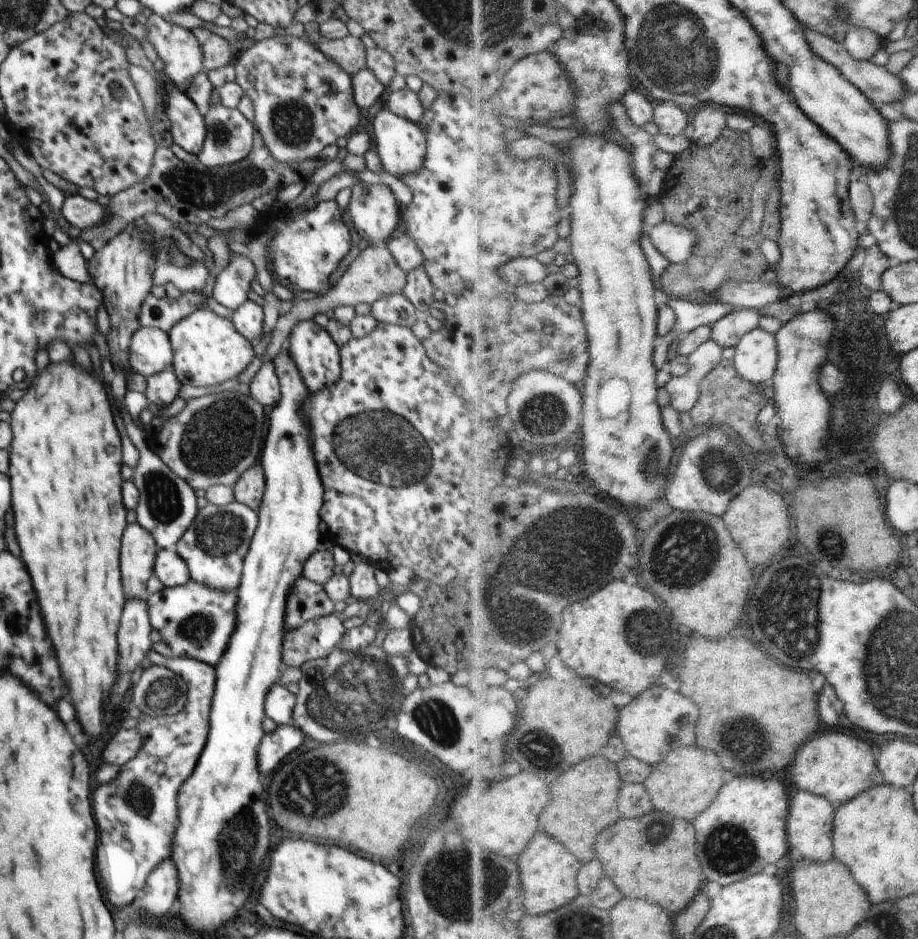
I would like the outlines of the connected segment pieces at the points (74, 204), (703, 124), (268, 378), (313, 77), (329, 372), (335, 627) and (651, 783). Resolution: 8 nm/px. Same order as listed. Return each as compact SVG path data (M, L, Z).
M79 194L65 198L61 212L70 225L80 230L88 230L108 220L108 206L86 199Z
M711 107L703 109L694 120L694 146L698 149L714 146L729 127L729 120L730 116L722 110L713 110Z
M264 362L249 384L250 396L264 406L275 407L280 400L281 390L274 362Z
M280 32L274 37L256 41L250 46L250 48L243 52L239 59L235 61L235 74L235 81L243 88L245 94L249 96L249 99L252 100L252 104L254 104L253 128L258 130L258 134L260 134L260 142L270 150L270 154L272 154L274 160L278 160L278 162L296 162L297 164L299 161L306 160L306 158L312 159L313 157L318 156L326 146L337 143L339 138L352 136L352 130L358 126L361 120L360 106L354 102L354 92L352 92L353 76L348 74L348 72L344 72L342 66L338 66L336 62L332 62L330 58L326 58L326 54L322 54L317 46L314 46L314 44L311 43L311 40L308 37L298 37L289 32Z
M313 319L298 322L292 327L292 332L288 334L286 346L290 358L294 360L302 382L310 392L320 392L324 386L332 386L340 380L342 368L340 365L340 352L338 345L332 340L332 337Z
M337 614L309 620L296 630L285 631L282 660L298 668L312 659L326 658L339 648L344 634L346 628Z
M684 746L668 754L666 760L654 766L654 774L645 782L658 810L666 810L674 816L688 820L696 820L706 808L710 808L724 784L726 780L720 756L712 750L702 750L696 746Z

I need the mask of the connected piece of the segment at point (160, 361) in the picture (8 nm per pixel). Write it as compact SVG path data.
M140 327L130 338L130 366L134 373L148 378L173 366L174 352L166 332Z

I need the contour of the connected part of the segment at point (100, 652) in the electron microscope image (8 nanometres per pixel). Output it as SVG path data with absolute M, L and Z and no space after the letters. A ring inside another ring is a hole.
M60 362L60 364L50 364L44 372L40 372L32 386L26 390L26 394L15 402L14 410L11 412L10 426L12 429L13 439L9 450L9 466L10 480L12 480L12 508L14 508L14 518L16 518L16 540L22 548L22 562L26 564L26 570L32 578L34 584L34 592L38 596L38 604L42 610L42 618L46 624L46 632L48 638L52 640L52 646L56 650L56 658L58 658L58 666L60 666L60 674L68 686L68 696L70 702L76 710L76 720L80 722L82 730L86 732L86 736L90 740L96 740L104 728L106 728L106 704L110 700L112 694L112 686L118 680L118 626L120 626L120 618L124 610L126 597L122 590L122 580L120 580L120 540L126 528L126 508L122 504L122 478L120 478L120 464L122 464L122 442L118 436L118 430L114 426L114 418L112 418L112 408L110 408L110 400L108 394L104 392L102 384L94 378L95 371L92 376L88 372L84 372L82 368L74 366L72 362Z

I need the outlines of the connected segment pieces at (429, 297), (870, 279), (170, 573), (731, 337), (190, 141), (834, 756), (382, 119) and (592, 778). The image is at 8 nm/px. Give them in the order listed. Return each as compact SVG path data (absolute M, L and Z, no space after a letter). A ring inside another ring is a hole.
M423 266L407 272L403 295L417 308L420 316L428 315L428 310L434 302L435 288L426 274Z
M880 245L870 247L865 258L865 263L860 271L861 282L868 293L883 290L884 274L894 265L895 260L891 259L882 250Z
M166 549L156 553L154 574L165 587L179 587L191 581L186 562L176 551Z
M740 309L714 325L712 339L726 348L736 348L746 334L760 327L761 320L758 309Z
M172 88L169 94L163 94L168 103L166 114L170 122L170 134L172 140L180 148L186 150L190 154L198 154L202 150L204 140L206 140L206 122L204 122L204 115L198 110L194 101L187 95L187 92L180 90L180 88Z
M824 730L812 739L796 756L796 762L790 768L790 774L801 791L812 792L824 796L836 804L836 812L842 804L856 800L864 790L876 788L883 783L879 767L880 755L883 747L860 740L858 736L850 736L844 732L830 732Z
M382 108L375 116L373 141L376 144L376 152L380 156L383 170L402 180L406 174L414 174L420 170L424 158L426 158L426 138L417 123L392 114L388 108Z
M604 756L588 758L580 762L578 766L570 768L568 772L564 772L556 780L556 784L552 786L554 804L546 808L540 822L550 836L556 836L562 844L572 848L571 851L576 853L576 856L580 856L580 860L590 862L596 856L594 844L598 840L598 834L606 830L610 824L618 822L610 818L618 806L618 798L620 798L624 784L626 782L620 774L619 765L613 760L604 758ZM612 798L614 798L614 804L612 804Z

